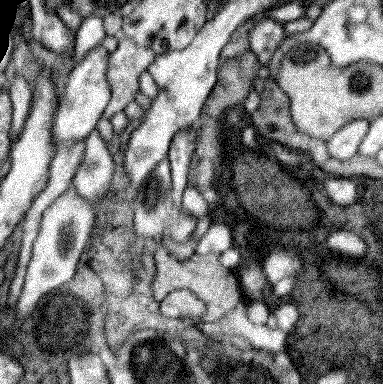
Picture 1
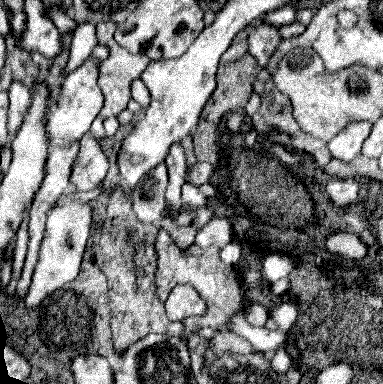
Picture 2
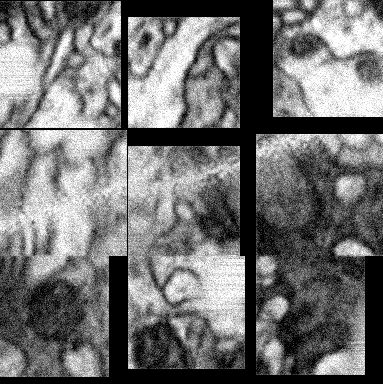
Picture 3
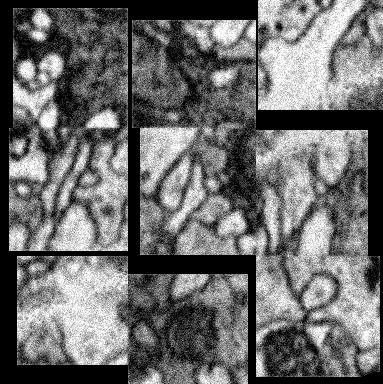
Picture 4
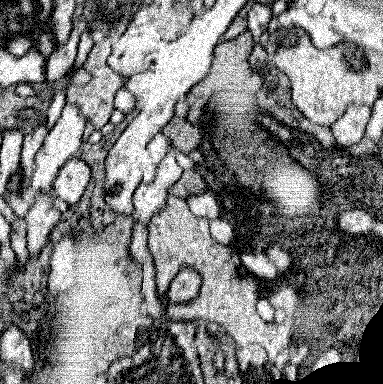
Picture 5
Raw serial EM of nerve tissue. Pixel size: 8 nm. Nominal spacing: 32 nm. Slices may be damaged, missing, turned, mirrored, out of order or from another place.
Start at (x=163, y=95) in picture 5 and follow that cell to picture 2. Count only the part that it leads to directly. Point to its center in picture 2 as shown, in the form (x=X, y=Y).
(x=179, y=89)

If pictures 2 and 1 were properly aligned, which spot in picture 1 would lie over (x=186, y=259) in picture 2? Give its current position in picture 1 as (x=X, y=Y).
(x=184, y=267)

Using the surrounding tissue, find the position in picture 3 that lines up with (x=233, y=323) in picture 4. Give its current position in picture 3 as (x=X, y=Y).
(x=94, y=300)

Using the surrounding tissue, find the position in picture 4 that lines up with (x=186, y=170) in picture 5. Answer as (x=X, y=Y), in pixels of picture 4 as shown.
(x=211, y=190)

